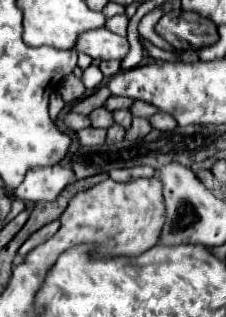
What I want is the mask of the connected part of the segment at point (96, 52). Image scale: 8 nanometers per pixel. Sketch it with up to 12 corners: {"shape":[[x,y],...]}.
{"shape":[[107,28],[77,38],[77,52],[93,60],[121,60],[127,38]]}

